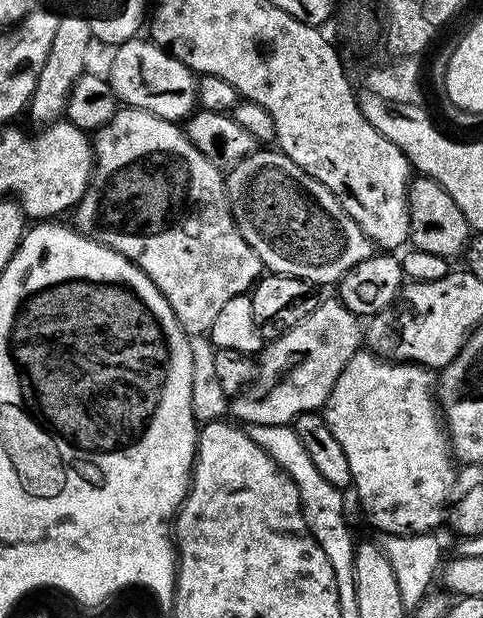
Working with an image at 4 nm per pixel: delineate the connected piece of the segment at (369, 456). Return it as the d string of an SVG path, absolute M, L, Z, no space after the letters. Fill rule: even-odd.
M360 352L354 354L345 364L341 376L337 378L337 384L333 384L333 392L327 398L325 407L325 417L329 432L333 432L337 444L341 444L341 452L345 452L345 457L349 463L351 473L351 486L355 494L359 497L359 502L371 513L371 518L376 526L388 534L426 534L438 531L438 526L444 525L449 514L449 503L452 501L451 489L455 486L455 466L451 452L449 435L445 429L444 419L441 417L441 406L437 401L437 378L428 367L417 366L414 362L394 362L385 358L380 358L374 352Z

